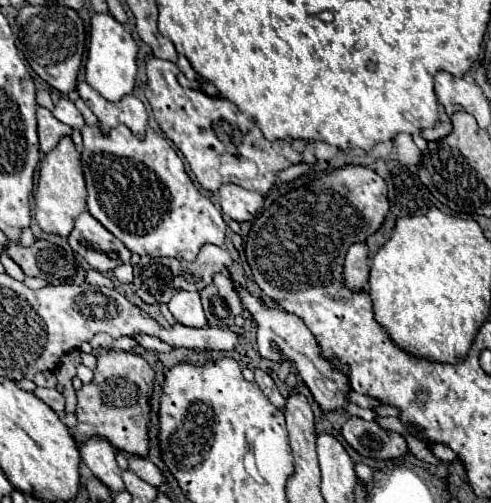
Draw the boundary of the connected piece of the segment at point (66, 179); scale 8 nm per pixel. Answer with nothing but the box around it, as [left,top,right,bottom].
[35,137,87,237]

